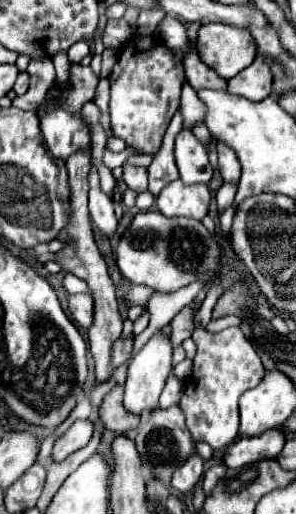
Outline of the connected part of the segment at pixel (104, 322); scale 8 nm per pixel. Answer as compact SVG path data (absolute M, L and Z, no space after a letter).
M78 150L78 154L72 154L66 160L66 168L68 168L68 180L70 180L70 192L72 192L72 222L60 232L60 240L66 244L66 248L58 254L42 254L38 256L38 262L56 262L60 264L62 270L82 278L88 282L90 290L92 290L92 298L94 298L94 324L88 330L88 340L90 340L90 352L94 356L94 364L96 364L96 382L104 382L112 376L114 366L110 362L110 350L112 344L120 338L122 334L122 318L118 312L118 300L114 294L114 284L108 276L106 270L106 262L100 256L94 236L92 236L92 226L90 226L90 214L88 214L88 186L86 186L86 178L90 172L90 150Z

